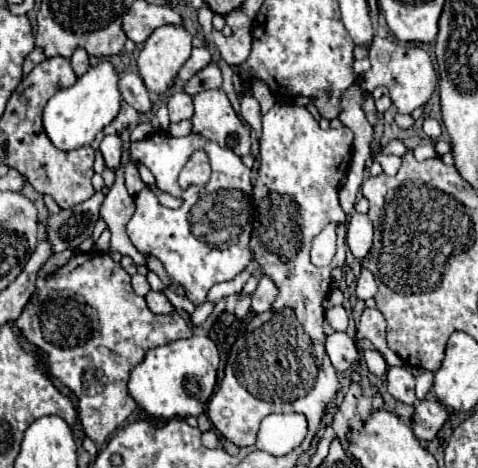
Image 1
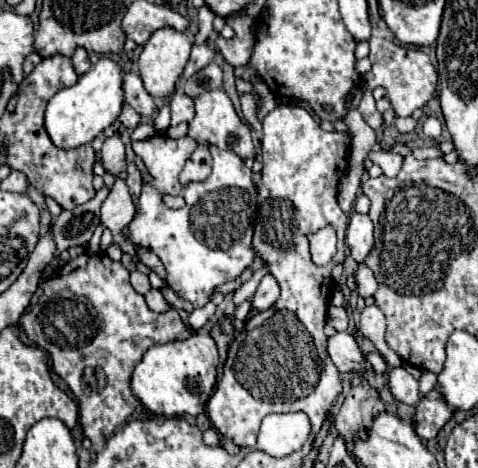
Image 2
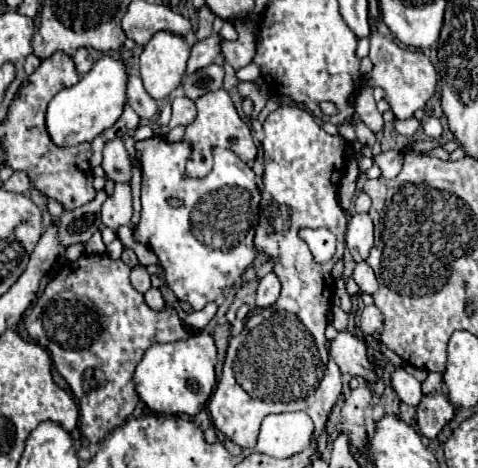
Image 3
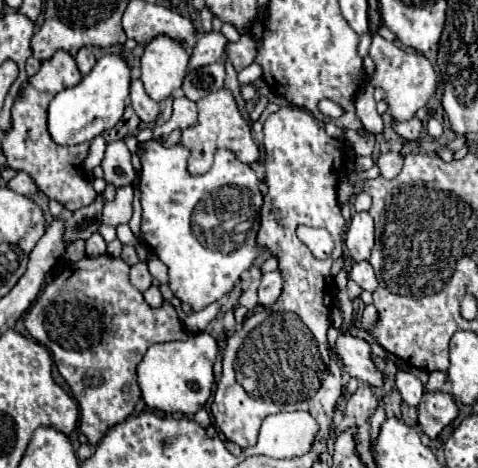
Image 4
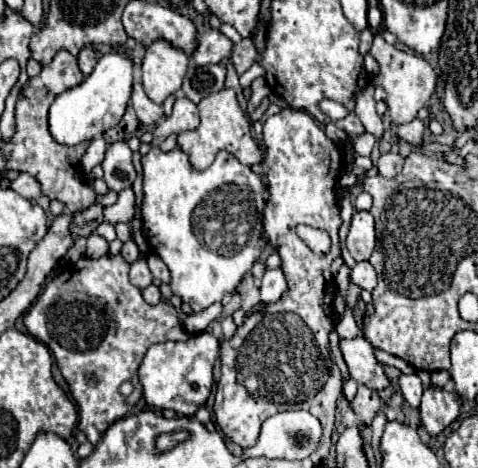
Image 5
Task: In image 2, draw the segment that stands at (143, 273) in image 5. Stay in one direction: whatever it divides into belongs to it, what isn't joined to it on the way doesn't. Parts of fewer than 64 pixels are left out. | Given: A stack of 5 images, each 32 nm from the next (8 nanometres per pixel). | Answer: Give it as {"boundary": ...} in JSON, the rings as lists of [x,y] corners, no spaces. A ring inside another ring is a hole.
{"boundary":[[[134,270],[134,272],[130,274],[130,282],[132,282],[132,286],[134,286],[134,290],[136,290],[138,294],[146,294],[146,292],[150,290],[148,274],[144,274],[144,272],[140,272],[140,270]]]}

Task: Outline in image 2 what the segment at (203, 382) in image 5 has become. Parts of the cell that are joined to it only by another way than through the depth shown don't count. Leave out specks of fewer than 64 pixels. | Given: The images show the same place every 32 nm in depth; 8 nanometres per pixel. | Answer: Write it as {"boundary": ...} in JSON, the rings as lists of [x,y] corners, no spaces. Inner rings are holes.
{"boundary":[[[192,334],[186,340],[156,344],[148,348],[140,364],[136,364],[132,374],[132,392],[152,414],[198,416],[204,412],[206,402],[214,390],[216,364],[218,350],[210,334]]]}

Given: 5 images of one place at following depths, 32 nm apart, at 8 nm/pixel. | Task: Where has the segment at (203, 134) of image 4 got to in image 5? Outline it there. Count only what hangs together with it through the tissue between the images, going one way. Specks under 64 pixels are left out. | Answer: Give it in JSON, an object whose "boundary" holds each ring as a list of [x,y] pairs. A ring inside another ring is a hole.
{"boundary":[[[224,88],[224,90],[220,90],[220,92],[212,94],[212,96],[206,96],[198,104],[198,110],[200,110],[200,126],[196,130],[192,130],[192,132],[182,132],[178,136],[178,148],[188,154],[190,164],[196,170],[208,168],[218,150],[226,150],[226,152],[234,154],[246,166],[254,166],[254,164],[264,162],[264,154],[258,148],[258,144],[254,142],[254,138],[252,138],[250,122],[248,122],[246,114],[242,112],[234,90]]]}

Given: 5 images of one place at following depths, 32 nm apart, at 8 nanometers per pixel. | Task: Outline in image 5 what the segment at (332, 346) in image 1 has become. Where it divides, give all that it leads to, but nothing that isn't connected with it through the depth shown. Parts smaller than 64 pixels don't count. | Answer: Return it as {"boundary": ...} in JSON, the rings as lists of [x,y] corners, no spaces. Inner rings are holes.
{"boundary":[[[364,338],[354,340],[342,340],[340,342],[344,360],[348,364],[350,378],[356,382],[372,388],[372,390],[384,390],[388,388],[390,380],[382,368],[382,364],[376,360],[374,346]]]}

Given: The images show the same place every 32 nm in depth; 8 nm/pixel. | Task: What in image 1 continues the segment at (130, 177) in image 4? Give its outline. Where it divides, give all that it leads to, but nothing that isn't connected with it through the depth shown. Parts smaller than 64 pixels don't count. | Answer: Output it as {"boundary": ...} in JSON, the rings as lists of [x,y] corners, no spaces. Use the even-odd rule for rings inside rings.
{"boundary":[[[104,136],[102,144],[100,144],[100,152],[104,156],[106,168],[116,172],[122,164],[122,140],[120,140],[120,136]]]}

